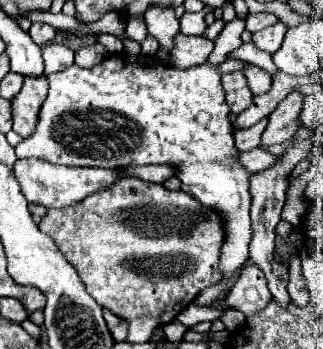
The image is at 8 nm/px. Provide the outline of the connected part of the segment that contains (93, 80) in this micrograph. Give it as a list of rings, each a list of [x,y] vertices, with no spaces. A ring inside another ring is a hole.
[[[233,19],[231,23],[227,23],[223,27],[223,31],[219,33],[219,37],[215,39],[215,49],[211,51],[209,59],[203,65],[191,67],[191,69],[175,69],[169,65],[163,65],[163,61],[155,61],[155,57],[143,57],[143,55],[127,55],[127,53],[119,53],[115,57],[107,57],[103,59],[103,63],[91,67],[91,69],[83,69],[77,65],[71,65],[63,71],[51,73],[47,75],[49,81],[49,97],[41,107],[39,113],[39,123],[37,127],[61,127],[61,165],[69,165],[69,167],[103,167],[103,169],[121,169],[121,167],[129,167],[129,165],[171,165],[175,169],[175,175],[179,177],[181,185],[185,187],[185,191],[189,195],[195,195],[195,199],[199,199],[201,203],[215,207],[215,211],[219,211],[225,219],[225,231],[227,231],[227,241],[223,243],[223,251],[221,251],[221,271],[223,271],[223,281],[227,281],[235,269],[239,269],[247,257],[249,257],[249,241],[251,241],[251,219],[249,219],[249,207],[251,207],[251,195],[249,195],[249,177],[251,173],[239,163],[239,149],[235,147],[233,141],[233,129],[231,129],[231,121],[229,121],[229,107],[225,101],[225,91],[221,87],[221,73],[217,71],[217,67],[227,61],[229,53],[233,53],[243,41],[241,41],[241,33],[245,29],[245,21],[241,19]]]

